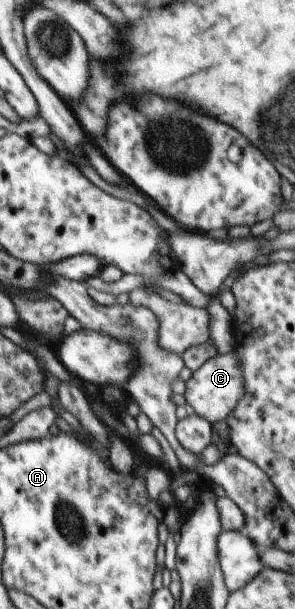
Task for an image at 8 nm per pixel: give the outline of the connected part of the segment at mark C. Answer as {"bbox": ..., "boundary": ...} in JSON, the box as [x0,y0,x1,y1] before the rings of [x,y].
{"bbox":[184,352,247,424],"boundary":[[[236,352],[220,355],[207,360],[199,370],[193,371],[192,377],[186,382],[184,397],[191,413],[209,420],[212,424],[226,420],[235,411],[239,401],[247,393],[244,387],[242,361]]]}

